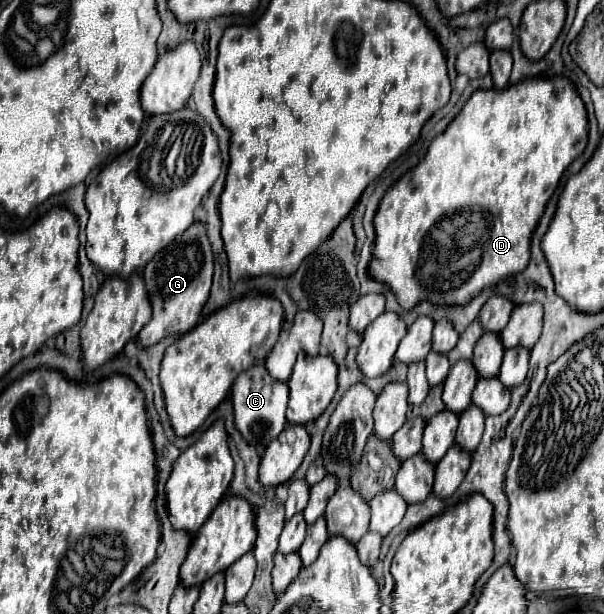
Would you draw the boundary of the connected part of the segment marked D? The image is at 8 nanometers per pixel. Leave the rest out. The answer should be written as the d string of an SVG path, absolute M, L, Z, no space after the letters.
M528 77L522 79L516 85L510 85L502 91L488 89L488 91L474 91L468 103L462 107L462 111L454 117L454 121L446 127L444 133L440 133L428 147L426 157L400 181L396 181L382 197L380 207L374 217L374 229L376 229L376 243L374 243L374 259L370 263L372 277L376 281L386 283L394 295L398 297L398 303L408 311L420 301L430 301L436 305L464 305L472 297L476 297L484 287L496 285L504 279L508 279L514 273L520 273L526 269L530 261L530 237L536 229L548 199L558 187L560 177L570 167L570 163L586 149L588 143L588 119L584 103L578 95L578 89L574 83L566 77Z

